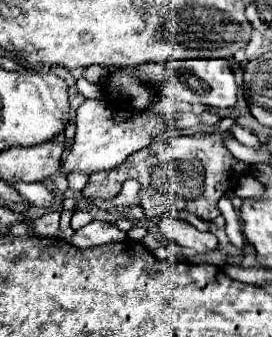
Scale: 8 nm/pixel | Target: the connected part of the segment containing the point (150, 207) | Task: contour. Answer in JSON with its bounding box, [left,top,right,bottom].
[82,133,250,221]

